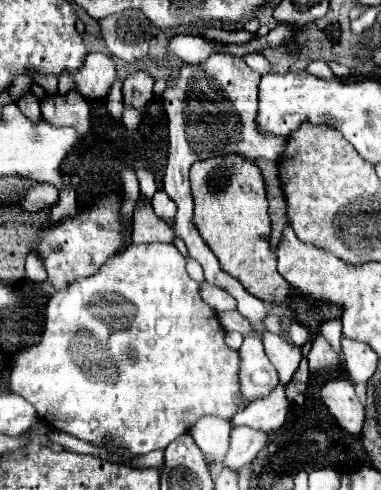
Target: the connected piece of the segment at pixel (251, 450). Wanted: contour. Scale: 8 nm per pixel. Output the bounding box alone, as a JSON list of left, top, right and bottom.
[223,426,267,470]

